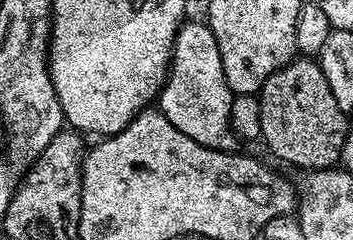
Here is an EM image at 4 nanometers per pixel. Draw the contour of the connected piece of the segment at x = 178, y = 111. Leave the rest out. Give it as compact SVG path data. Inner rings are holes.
M183 21L174 38L174 48L170 60L170 71L166 82L156 99L157 109L175 128L180 128L184 136L192 136L196 144L213 150L234 152L239 149L240 139L230 126L230 113L235 94L230 91L222 75L220 48L216 36L212 36L205 21Z

